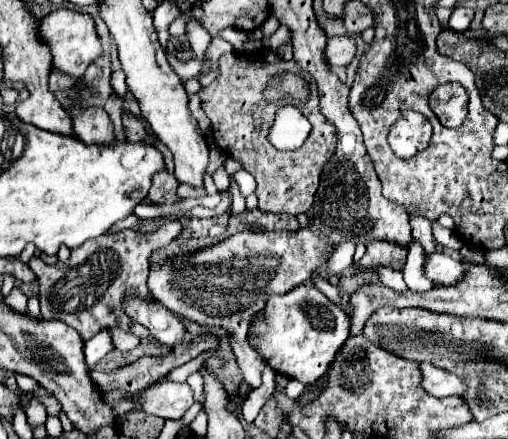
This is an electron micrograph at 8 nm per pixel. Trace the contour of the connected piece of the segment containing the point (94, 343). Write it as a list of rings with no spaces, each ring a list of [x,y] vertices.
[[[107,329],[99,331],[95,337],[91,337],[89,341],[85,341],[85,347],[83,347],[83,353],[85,353],[85,361],[89,365],[89,369],[95,369],[95,365],[109,353],[113,351],[115,345],[113,345],[113,339],[111,339],[111,333]]]

